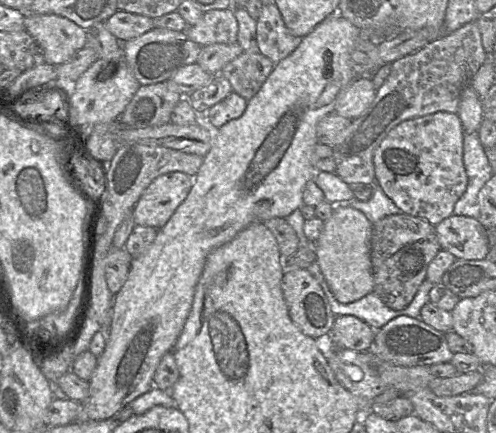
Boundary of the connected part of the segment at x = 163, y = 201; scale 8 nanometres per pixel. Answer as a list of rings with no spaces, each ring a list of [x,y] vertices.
[[[169,172],[155,178],[133,207],[135,226],[156,229],[165,226],[192,186],[192,176],[183,172]]]

